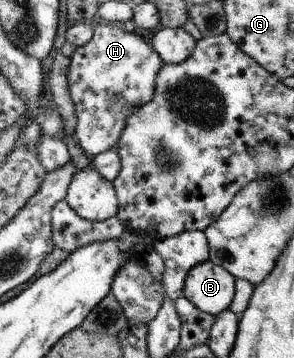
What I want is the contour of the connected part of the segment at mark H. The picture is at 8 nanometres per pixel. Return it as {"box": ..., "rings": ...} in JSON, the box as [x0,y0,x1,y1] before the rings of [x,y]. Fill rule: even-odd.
{"box":[67,21,164,155],"rings":[[[96,21],[94,35],[90,43],[77,47],[70,57],[67,73],[68,91],[74,103],[76,127],[74,139],[88,155],[100,155],[117,145],[128,120],[142,104],[153,99],[157,87],[157,77],[160,75],[164,62],[154,47],[150,47],[140,35],[128,33],[122,27],[112,27],[112,24]]]}

